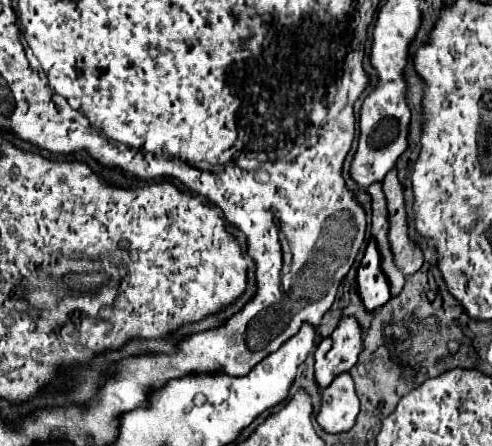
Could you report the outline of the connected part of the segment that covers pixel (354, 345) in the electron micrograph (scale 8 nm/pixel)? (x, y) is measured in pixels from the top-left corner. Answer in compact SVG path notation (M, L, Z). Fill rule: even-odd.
M343 317L339 327L315 351L315 383L325 389L333 377L349 371L363 349L363 333L353 317Z

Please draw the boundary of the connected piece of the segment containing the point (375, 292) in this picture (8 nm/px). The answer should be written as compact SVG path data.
M369 241L357 269L357 293L365 311L375 311L389 301L389 285L379 269L379 251L373 241Z

